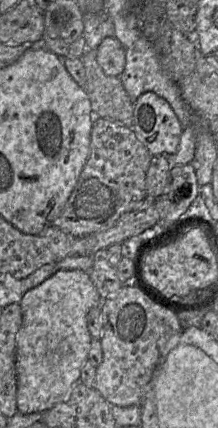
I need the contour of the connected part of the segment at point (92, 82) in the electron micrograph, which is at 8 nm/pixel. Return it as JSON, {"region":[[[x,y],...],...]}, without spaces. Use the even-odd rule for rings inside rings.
{"region":[[[87,49],[80,59],[86,71],[85,92],[94,115],[132,128],[134,102],[130,100],[121,78],[104,73],[95,50]]]}

